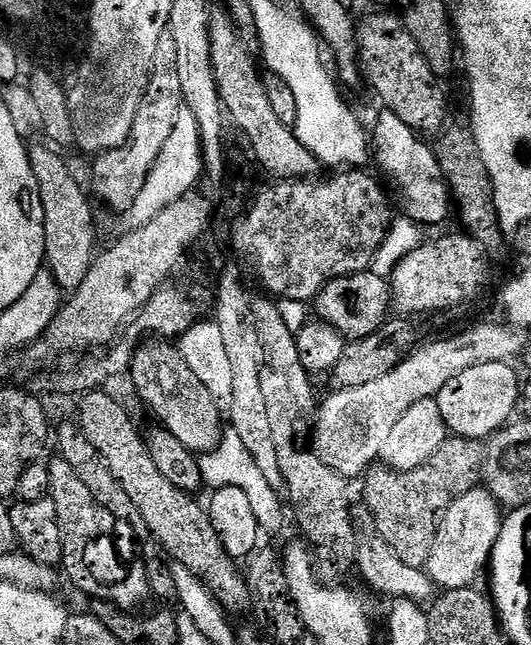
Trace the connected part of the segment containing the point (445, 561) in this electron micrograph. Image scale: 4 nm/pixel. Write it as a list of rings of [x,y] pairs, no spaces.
[[[477,486],[459,496],[440,519],[438,534],[430,550],[426,571],[433,585],[440,590],[473,587],[480,571],[489,567],[501,523],[502,505],[488,493],[487,488]]]

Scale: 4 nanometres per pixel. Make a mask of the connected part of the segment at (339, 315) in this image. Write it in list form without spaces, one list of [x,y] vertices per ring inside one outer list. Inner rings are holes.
[[[370,270],[331,280],[314,301],[315,315],[330,327],[337,328],[348,342],[361,340],[377,332],[388,323],[392,311],[392,289],[389,281]]]

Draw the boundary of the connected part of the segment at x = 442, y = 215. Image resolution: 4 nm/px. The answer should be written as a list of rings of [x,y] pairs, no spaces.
[[[387,110],[381,111],[376,125],[370,128],[370,148],[374,160],[380,163],[380,168],[392,179],[398,195],[404,199],[403,215],[419,226],[440,224],[454,208],[450,199],[450,189],[444,180],[442,170],[438,166],[438,158],[433,145],[428,144],[421,133],[416,132],[398,114]]]

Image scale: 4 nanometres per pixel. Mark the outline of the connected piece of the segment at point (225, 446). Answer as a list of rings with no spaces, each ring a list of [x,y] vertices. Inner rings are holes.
[[[231,426],[225,427],[215,448],[203,453],[199,457],[199,462],[200,479],[207,487],[209,484],[209,489],[234,486],[234,490],[242,490],[242,494],[246,494],[246,499],[254,510],[254,518],[258,520],[261,533],[276,532],[283,526],[284,508],[286,512],[285,501],[278,490],[270,486],[270,482],[266,482],[262,470],[258,470],[258,462],[254,462],[254,458],[250,454],[250,450],[246,450],[246,446],[242,446],[242,438],[238,438],[238,430],[234,430]]]

